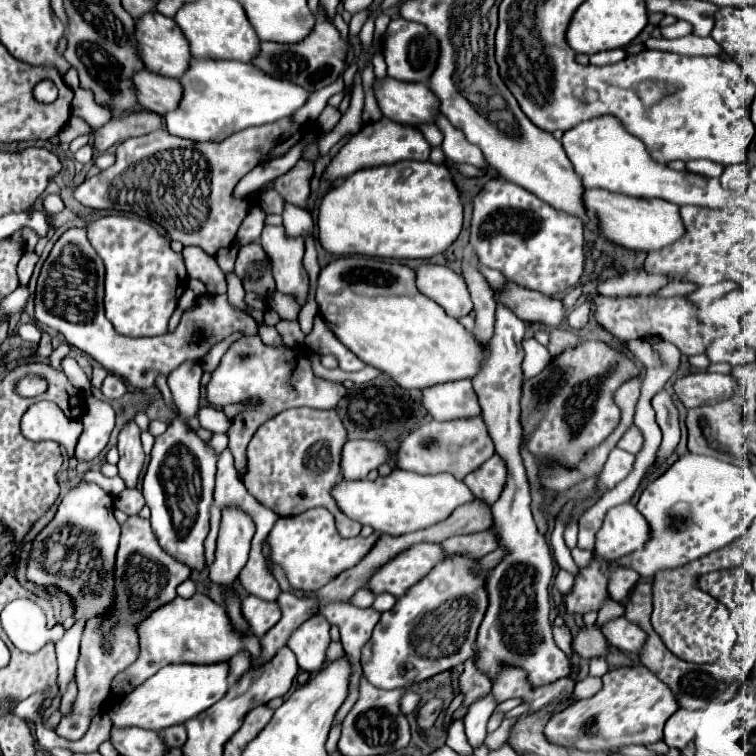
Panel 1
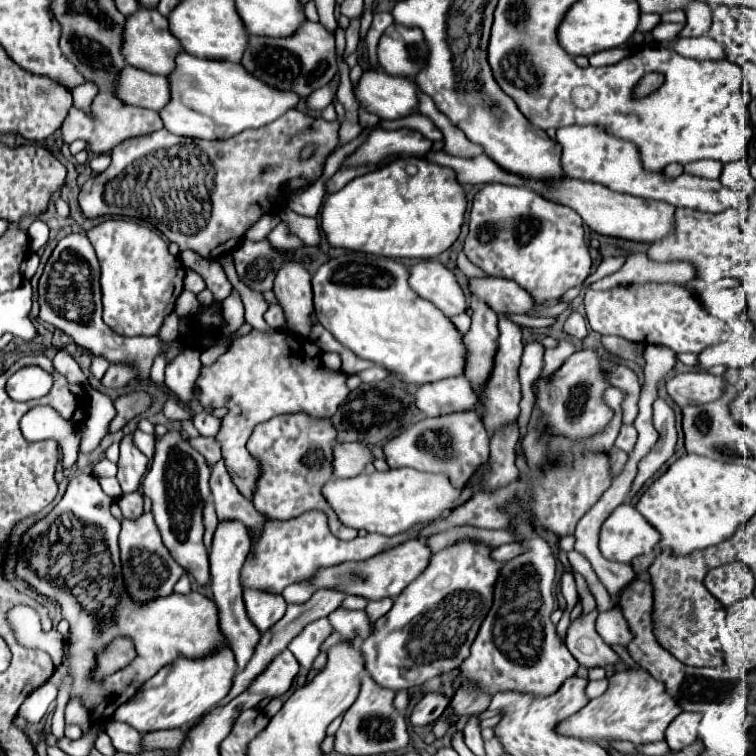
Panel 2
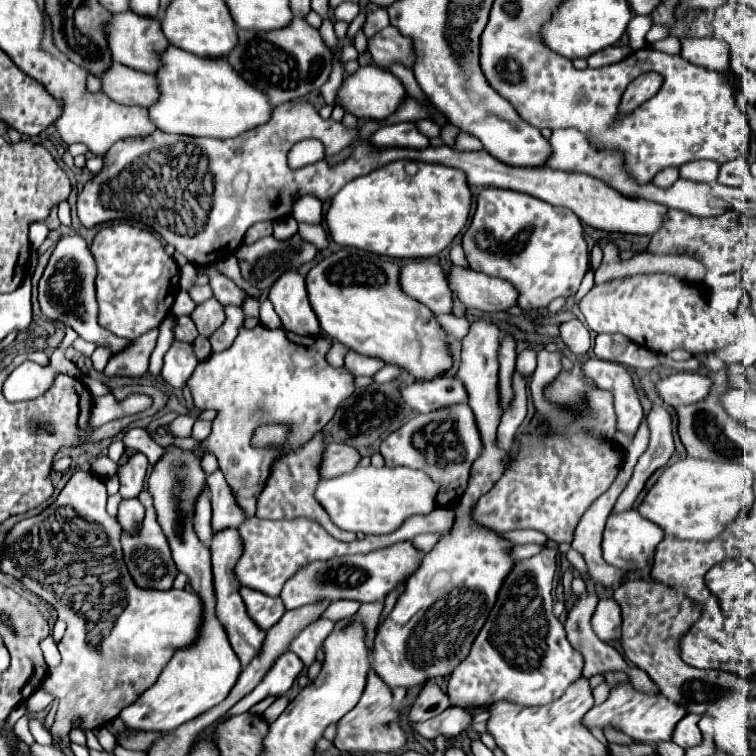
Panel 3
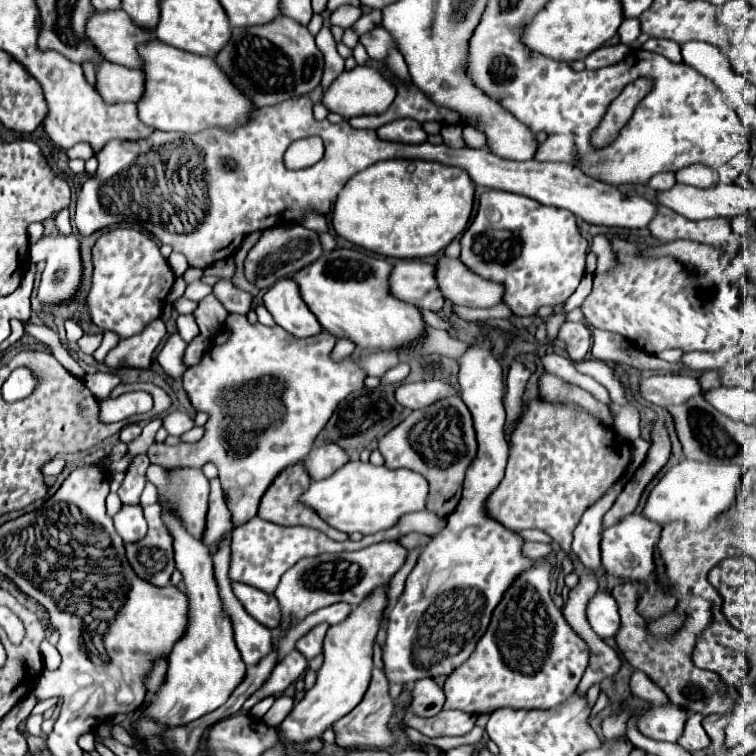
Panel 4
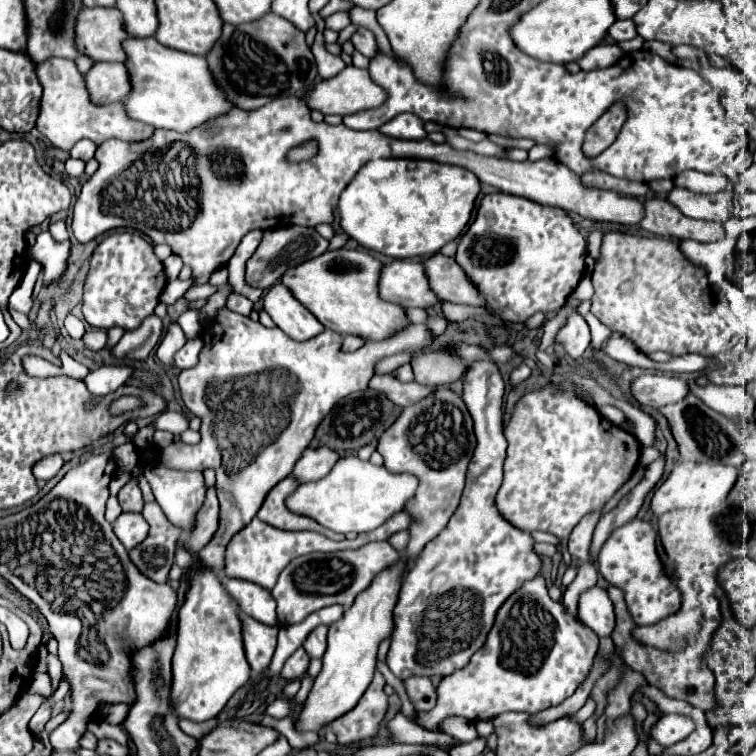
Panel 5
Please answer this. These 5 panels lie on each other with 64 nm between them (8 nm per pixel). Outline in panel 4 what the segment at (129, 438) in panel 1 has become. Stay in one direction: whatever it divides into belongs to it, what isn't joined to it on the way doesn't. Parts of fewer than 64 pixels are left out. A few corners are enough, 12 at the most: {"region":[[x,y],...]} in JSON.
{"region":[[140,454],[118,488],[122,504],[140,504],[148,456]]}

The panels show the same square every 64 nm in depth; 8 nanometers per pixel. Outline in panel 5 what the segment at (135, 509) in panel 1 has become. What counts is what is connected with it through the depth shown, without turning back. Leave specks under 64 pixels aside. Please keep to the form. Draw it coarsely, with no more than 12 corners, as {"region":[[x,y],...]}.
{"region":[[124,512],[114,534],[130,552],[148,536],[142,514]]}

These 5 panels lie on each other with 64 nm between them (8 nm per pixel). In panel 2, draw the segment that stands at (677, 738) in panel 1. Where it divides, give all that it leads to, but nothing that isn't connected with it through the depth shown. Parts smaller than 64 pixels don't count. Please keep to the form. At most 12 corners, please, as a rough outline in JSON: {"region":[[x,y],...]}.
{"region":[[682,712],[666,730],[672,752],[698,738],[702,714]]}

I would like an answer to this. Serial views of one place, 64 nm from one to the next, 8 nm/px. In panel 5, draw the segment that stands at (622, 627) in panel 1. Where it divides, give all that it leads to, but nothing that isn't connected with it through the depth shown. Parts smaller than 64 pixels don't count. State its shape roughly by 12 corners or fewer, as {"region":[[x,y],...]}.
{"region":[[604,588],[578,598],[578,618],[598,636],[614,630],[614,608]]}

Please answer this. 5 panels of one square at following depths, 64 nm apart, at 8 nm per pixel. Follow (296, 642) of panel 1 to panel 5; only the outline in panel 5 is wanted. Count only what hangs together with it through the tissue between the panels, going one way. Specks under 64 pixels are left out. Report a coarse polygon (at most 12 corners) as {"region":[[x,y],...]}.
{"region":[[318,626],[308,634],[304,650],[310,658],[326,652],[328,626]]}

